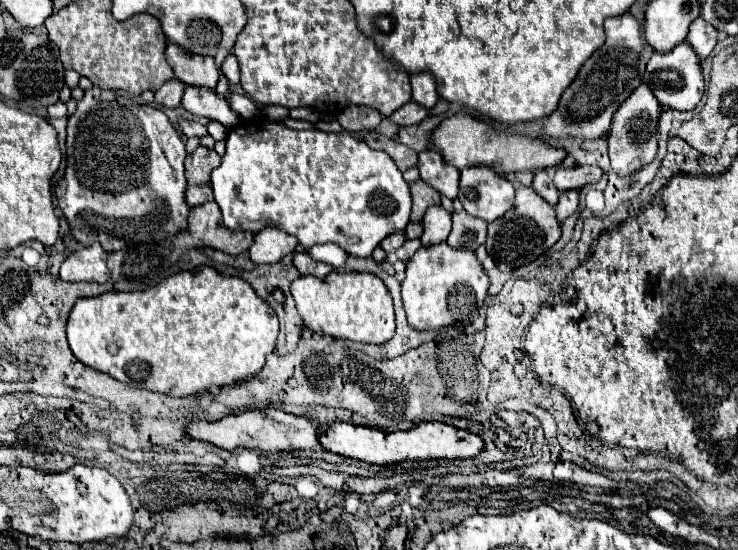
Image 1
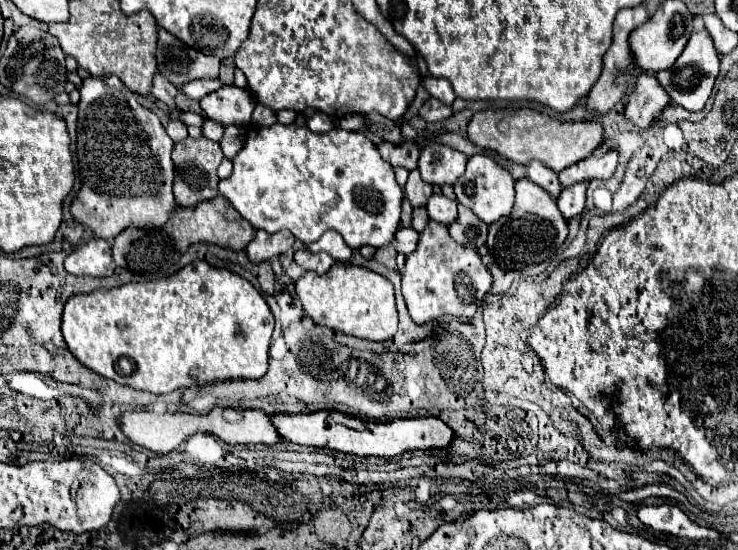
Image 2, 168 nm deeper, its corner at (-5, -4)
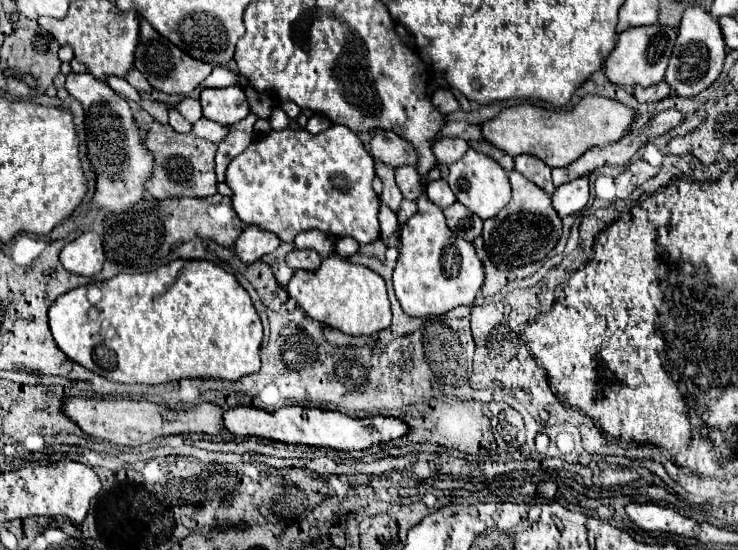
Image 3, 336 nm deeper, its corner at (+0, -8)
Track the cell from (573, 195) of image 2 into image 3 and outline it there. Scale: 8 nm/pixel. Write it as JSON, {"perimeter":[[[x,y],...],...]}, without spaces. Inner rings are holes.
{"perimeter":[[[581,176],[573,182],[559,186],[551,198],[553,198],[553,206],[561,218],[581,212],[589,200],[589,178]]]}

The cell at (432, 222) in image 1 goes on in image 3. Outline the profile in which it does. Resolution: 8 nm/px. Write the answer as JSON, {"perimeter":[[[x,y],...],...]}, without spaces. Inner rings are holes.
{"perimeter":[[[437,180],[437,182],[427,184],[427,198],[435,206],[439,206],[441,210],[455,204],[455,196],[453,196],[453,192],[451,192],[451,188],[449,188],[449,184],[445,180]]]}

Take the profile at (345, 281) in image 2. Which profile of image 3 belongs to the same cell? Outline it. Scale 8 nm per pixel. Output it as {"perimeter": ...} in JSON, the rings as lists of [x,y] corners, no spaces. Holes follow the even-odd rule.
{"perimeter":[[[337,256],[325,258],[319,270],[297,270],[287,284],[287,292],[297,300],[311,320],[317,320],[349,336],[371,336],[389,328],[391,324],[385,280],[369,268],[355,266],[349,260]]]}

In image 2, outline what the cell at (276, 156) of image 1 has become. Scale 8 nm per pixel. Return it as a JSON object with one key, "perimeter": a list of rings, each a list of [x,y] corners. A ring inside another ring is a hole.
{"perimeter":[[[274,124],[270,128],[252,126],[248,130],[246,146],[232,160],[234,172],[230,178],[220,180],[220,194],[242,212],[242,216],[260,230],[270,234],[278,230],[290,230],[300,242],[316,242],[326,230],[342,234],[346,244],[354,250],[368,244],[380,248],[394,240],[394,232],[400,226],[402,188],[394,180],[394,170],[386,164],[374,144],[362,132],[348,132],[334,128],[324,134],[314,134],[306,126]]]}

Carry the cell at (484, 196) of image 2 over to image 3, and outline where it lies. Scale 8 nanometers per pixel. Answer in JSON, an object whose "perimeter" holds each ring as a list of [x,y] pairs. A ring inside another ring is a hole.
{"perimeter":[[[467,150],[465,156],[449,168],[447,182],[449,182],[449,188],[453,190],[453,194],[457,196],[457,202],[467,206],[481,220],[489,220],[489,218],[497,216],[497,212],[501,208],[505,208],[505,204],[509,204],[509,200],[511,200],[511,186],[509,186],[507,172],[495,160],[491,160],[489,156],[479,154],[475,150]]]}

